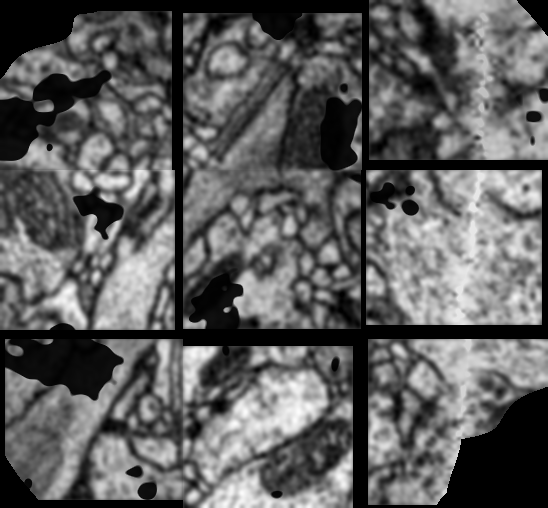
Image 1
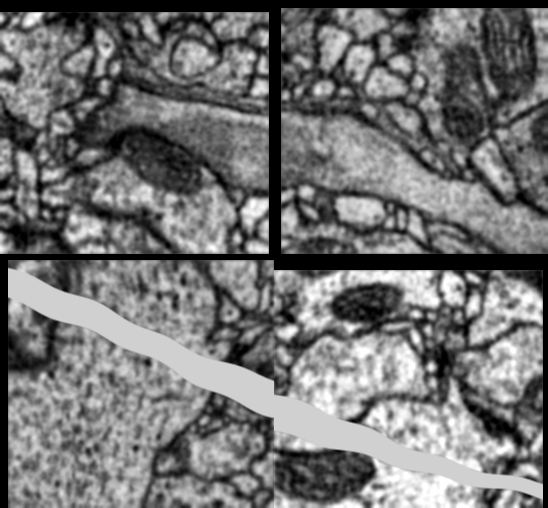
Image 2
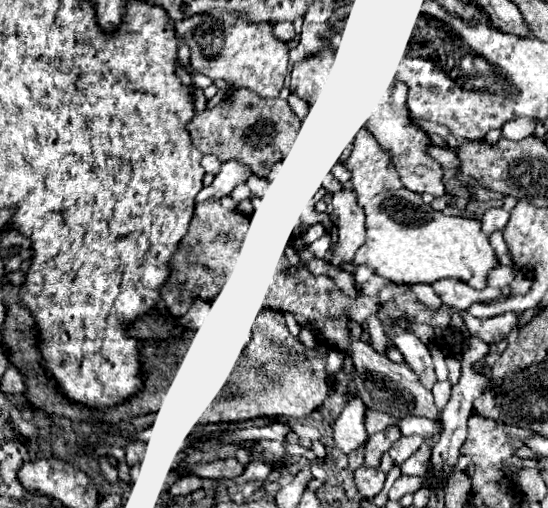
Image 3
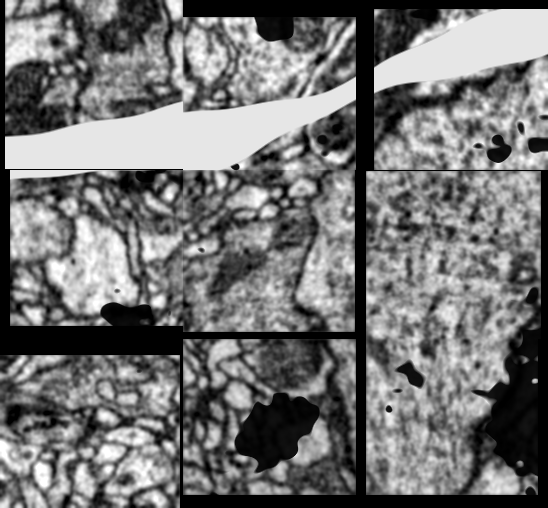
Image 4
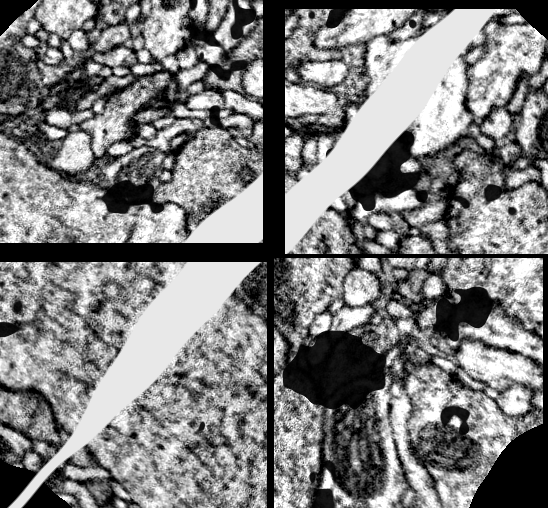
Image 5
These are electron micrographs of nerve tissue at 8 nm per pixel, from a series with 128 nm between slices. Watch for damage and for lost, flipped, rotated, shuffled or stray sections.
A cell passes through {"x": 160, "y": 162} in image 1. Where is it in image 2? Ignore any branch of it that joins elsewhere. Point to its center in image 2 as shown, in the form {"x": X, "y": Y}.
{"x": 323, "y": 89}

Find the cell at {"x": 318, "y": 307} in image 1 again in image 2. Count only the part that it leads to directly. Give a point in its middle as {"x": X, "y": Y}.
{"x": 289, "y": 353}

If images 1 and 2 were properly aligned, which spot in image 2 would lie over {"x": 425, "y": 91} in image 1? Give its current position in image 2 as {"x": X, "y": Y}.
{"x": 54, "y": 184}

